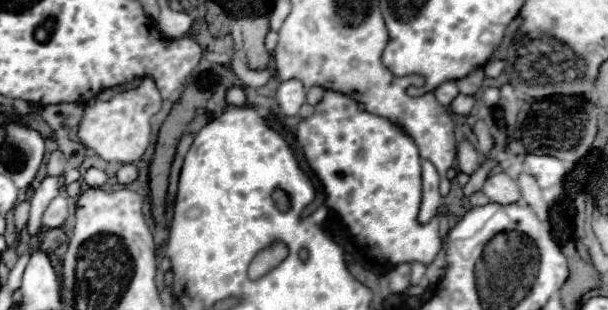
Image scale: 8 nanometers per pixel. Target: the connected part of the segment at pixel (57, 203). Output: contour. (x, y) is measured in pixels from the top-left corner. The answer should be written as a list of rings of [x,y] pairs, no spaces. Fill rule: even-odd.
[[[58,195],[46,209],[42,225],[46,227],[62,227],[68,219],[68,199],[64,195]]]

